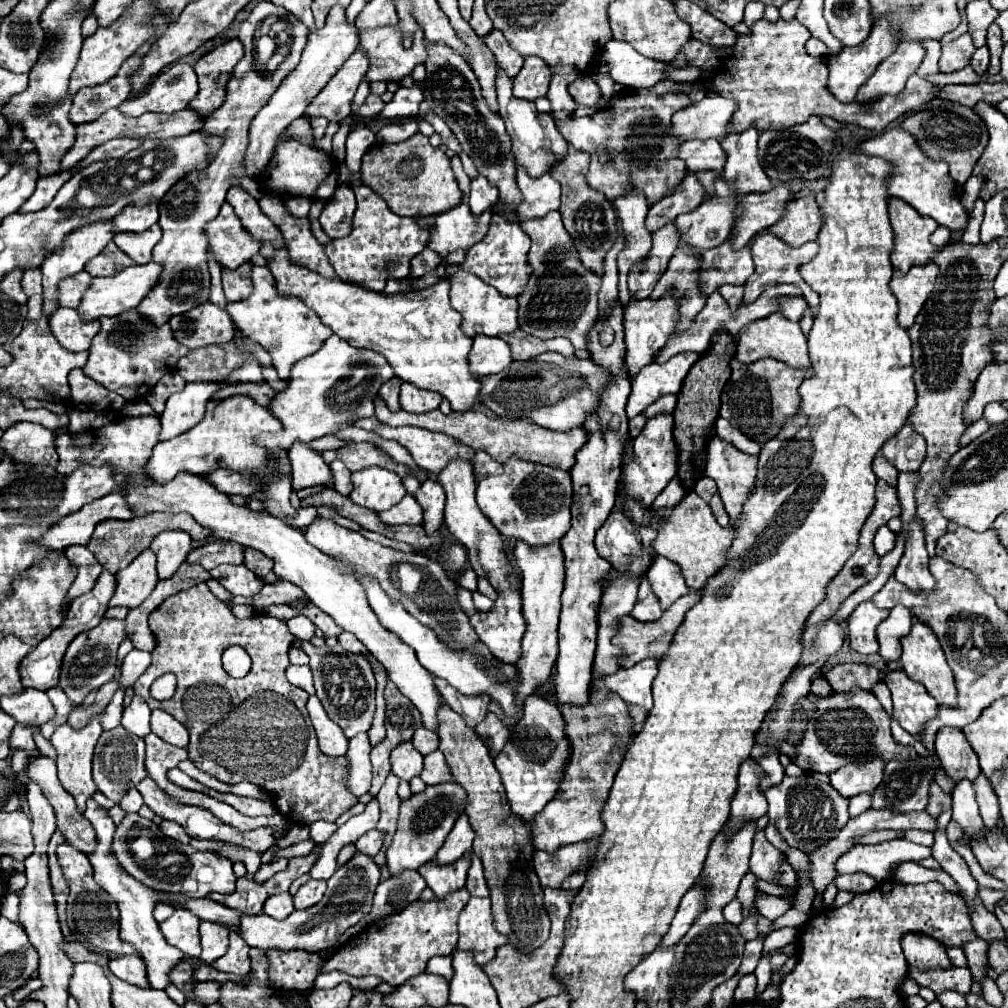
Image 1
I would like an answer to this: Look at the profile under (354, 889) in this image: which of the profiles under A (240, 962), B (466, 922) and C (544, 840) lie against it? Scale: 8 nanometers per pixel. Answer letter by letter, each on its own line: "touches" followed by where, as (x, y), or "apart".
A: touches (242, 938)
B: apart
C: apart

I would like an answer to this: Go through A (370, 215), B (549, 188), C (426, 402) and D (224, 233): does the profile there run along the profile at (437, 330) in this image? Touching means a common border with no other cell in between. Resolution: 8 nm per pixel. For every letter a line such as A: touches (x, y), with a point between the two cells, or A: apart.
A: touches (358, 283)
B: apart
C: touches (423, 389)
D: touches (241, 223)

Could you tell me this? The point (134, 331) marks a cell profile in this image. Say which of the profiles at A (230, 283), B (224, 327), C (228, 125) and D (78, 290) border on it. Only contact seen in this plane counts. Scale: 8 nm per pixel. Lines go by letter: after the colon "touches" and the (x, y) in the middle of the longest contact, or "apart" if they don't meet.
A: apart
B: touches (176, 339)
C: touches (148, 320)
D: apart

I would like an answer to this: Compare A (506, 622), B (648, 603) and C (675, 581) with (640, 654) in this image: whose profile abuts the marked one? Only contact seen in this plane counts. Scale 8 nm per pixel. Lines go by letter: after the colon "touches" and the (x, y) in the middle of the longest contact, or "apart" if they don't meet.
A: apart
B: touches (645, 621)
C: touches (676, 600)

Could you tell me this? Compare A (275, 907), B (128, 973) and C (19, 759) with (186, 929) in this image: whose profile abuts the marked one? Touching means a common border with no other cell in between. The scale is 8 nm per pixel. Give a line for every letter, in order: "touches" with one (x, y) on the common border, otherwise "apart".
A: apart
B: apart
C: apart

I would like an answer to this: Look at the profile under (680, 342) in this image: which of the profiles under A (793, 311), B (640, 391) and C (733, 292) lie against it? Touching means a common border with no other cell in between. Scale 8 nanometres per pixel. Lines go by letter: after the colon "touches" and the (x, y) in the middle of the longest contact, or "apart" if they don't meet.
A: touches (788, 297)
B: touches (676, 354)
C: touches (728, 303)

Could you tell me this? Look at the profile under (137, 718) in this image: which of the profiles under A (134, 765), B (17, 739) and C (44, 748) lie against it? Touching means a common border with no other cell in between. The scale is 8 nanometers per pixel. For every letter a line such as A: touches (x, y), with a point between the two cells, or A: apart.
A: touches (131, 731)
B: apart
C: apart

